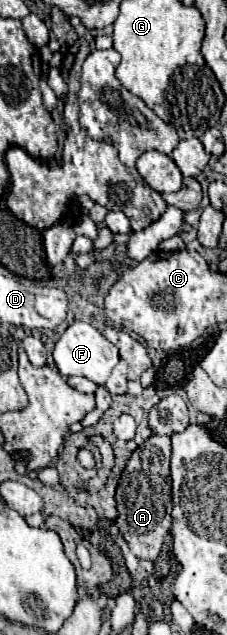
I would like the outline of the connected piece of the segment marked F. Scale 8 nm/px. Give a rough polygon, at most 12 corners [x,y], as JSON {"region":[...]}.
{"region":[[74,321],[54,347],[60,375],[104,385],[120,361],[98,329]]}

